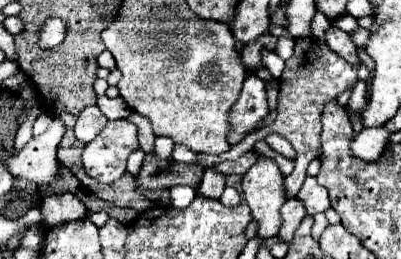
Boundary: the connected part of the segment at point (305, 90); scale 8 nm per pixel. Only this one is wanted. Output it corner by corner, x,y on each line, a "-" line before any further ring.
298,39
294,45
294,57
286,63
282,79
280,79
280,95
278,95
278,117
272,125
262,127
254,133
250,133
246,139
242,139
240,143
232,145
230,151
222,153
222,155
202,155
202,153
194,153
182,145
174,147
172,159
178,163
186,163
186,165
198,165
198,167
214,167
222,161
228,159
238,159
240,155
244,155
244,151
252,151
252,145
260,139
264,139
264,135
268,133
280,133
284,135
292,147
296,149
296,167
292,171
292,175
288,175
284,179
284,193
286,199
294,199
304,183
306,177
306,167
312,159
316,159
318,149
320,149
320,129
322,129
322,107
332,101
334,97
338,97
344,89
356,85
356,67
350,67
350,63
346,63
342,57
334,55
326,43
322,43
318,47
316,39

